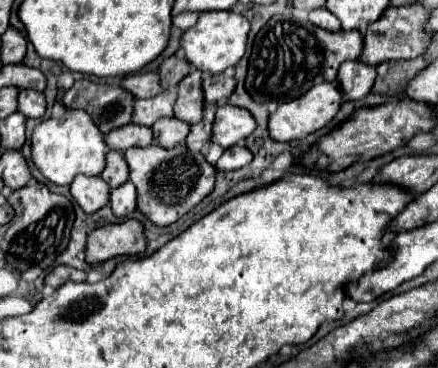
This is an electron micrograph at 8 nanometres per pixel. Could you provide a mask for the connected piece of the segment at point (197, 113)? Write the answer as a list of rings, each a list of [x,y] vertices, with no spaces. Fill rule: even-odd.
[[[192,69],[190,75],[186,75],[182,81],[180,81],[180,89],[178,89],[178,101],[174,105],[174,117],[194,125],[194,123],[200,123],[204,119],[204,89],[202,89],[202,71],[198,69]]]

